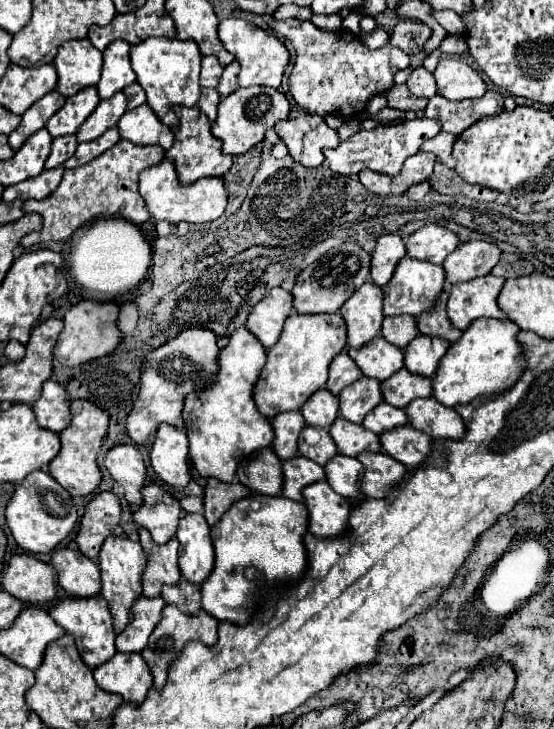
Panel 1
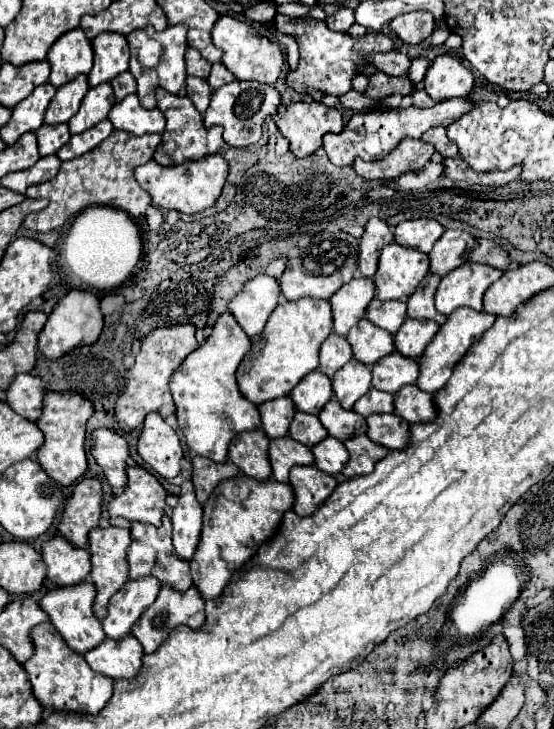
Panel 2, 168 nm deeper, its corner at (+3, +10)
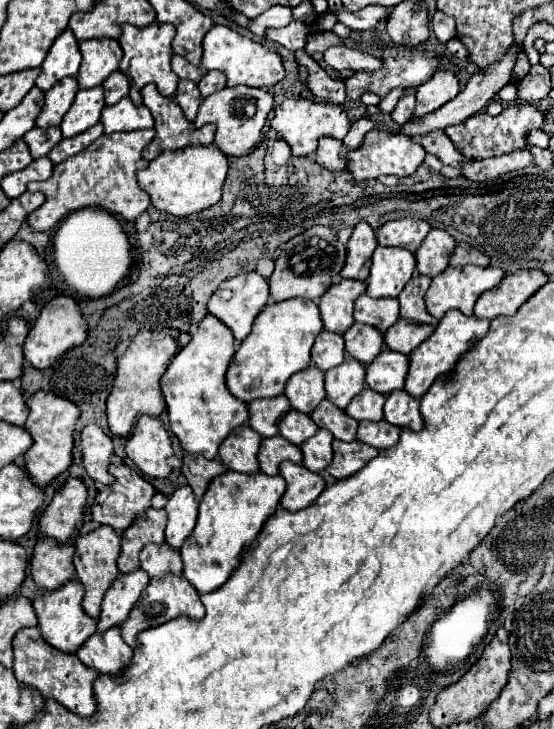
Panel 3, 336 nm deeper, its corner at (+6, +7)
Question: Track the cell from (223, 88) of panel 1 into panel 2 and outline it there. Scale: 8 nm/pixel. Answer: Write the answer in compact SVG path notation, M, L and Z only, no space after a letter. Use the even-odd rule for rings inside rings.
M220 62L212 64L212 72L208 76L208 84L212 90L218 90L220 86L224 86L232 80L234 80L234 76L232 76L232 72L228 72L228 68L224 68L224 64L220 64Z

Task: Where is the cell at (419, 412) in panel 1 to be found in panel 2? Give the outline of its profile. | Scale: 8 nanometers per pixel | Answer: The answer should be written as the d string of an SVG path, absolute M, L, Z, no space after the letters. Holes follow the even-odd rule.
M416 384L404 386L394 396L394 414L404 418L410 424L428 422L436 414L434 396L428 392L422 392L420 388L416 388Z

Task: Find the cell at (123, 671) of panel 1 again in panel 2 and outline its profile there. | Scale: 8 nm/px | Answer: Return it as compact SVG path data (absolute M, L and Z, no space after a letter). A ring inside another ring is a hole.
M130 634L122 640L104 638L102 644L84 654L92 670L110 676L110 678L136 678L136 672L142 668L142 644Z

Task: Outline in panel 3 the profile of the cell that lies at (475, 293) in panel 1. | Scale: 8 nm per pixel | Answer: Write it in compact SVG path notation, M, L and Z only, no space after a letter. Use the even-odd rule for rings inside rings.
M477 265L447 267L443 273L439 273L439 275L433 279L433 283L431 283L431 287L429 287L427 295L425 295L427 311L429 311L433 317L437 317L437 319L441 319L441 317L443 317L447 311L451 311L451 309L459 309L459 311L463 311L465 315L473 315L473 305L475 305L475 301L479 299L479 295L481 295L483 291L489 291L489 289L497 287L497 285L501 283L503 275L505 275L505 273L503 273L501 269L497 269L497 267L477 267Z

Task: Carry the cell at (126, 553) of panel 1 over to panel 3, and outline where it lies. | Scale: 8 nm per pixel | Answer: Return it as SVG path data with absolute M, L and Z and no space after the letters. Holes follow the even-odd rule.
M101 525L99 529L87 533L87 535L79 535L77 543L75 543L75 557L73 557L73 565L77 571L77 577L81 579L81 583L85 585L85 597L83 597L83 609L89 617L99 619L101 613L101 603L105 597L105 591L113 585L111 581L119 575L117 569L117 557L121 551L121 535L117 531L113 531L107 525Z

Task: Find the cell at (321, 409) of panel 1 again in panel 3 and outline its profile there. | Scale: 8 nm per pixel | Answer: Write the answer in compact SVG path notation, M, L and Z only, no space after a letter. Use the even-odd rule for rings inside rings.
M315 365L295 373L287 381L285 395L289 397L293 409L309 415L327 397L323 387L323 373Z

